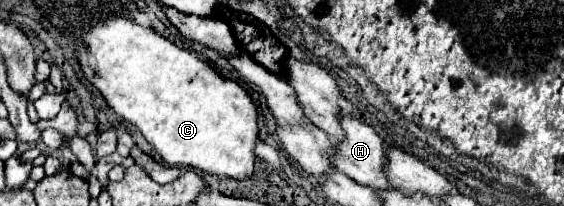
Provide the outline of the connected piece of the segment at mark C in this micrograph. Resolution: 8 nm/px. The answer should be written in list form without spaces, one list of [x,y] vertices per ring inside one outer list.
[[[109,17],[97,21],[89,31],[83,33],[85,55],[77,53],[87,81],[105,97],[105,103],[121,115],[125,121],[133,123],[149,145],[167,161],[169,165],[185,165],[205,173],[247,179],[253,175],[255,165],[255,141],[257,137],[257,109],[247,91],[231,79],[217,75],[213,67],[197,59],[191,51],[179,49],[157,31],[137,25],[125,17]]]

